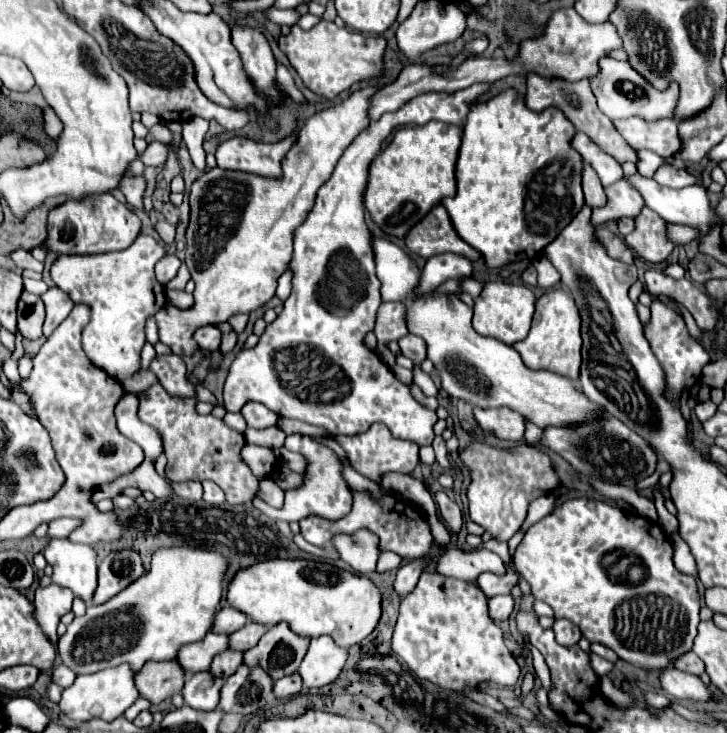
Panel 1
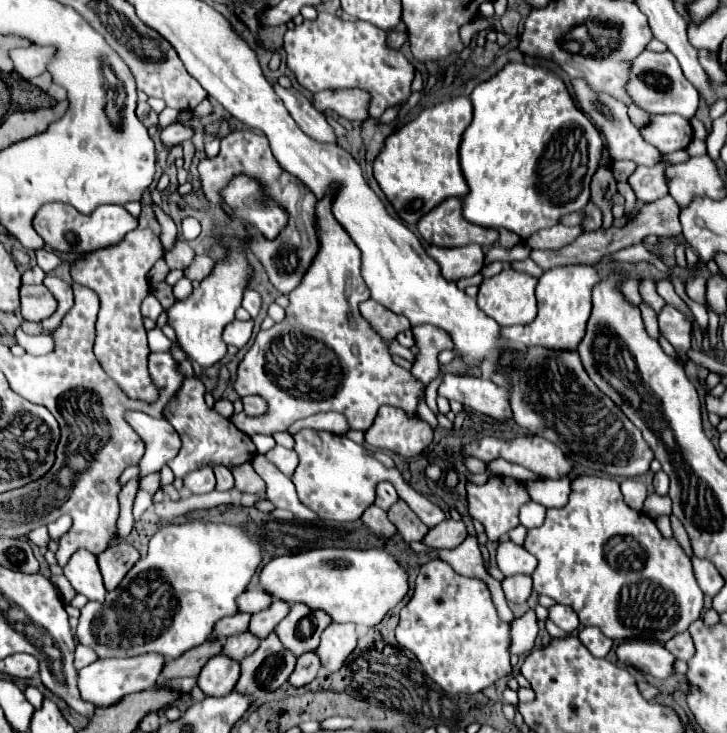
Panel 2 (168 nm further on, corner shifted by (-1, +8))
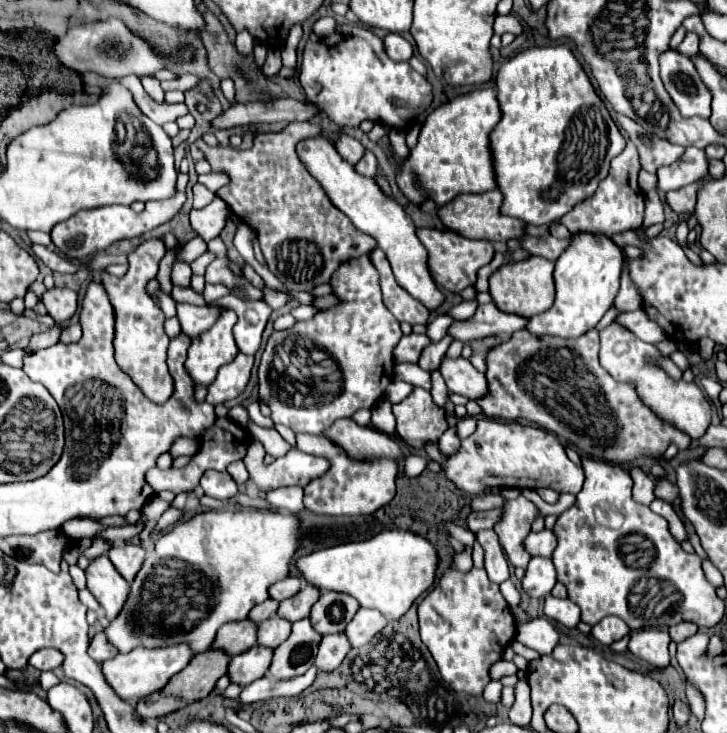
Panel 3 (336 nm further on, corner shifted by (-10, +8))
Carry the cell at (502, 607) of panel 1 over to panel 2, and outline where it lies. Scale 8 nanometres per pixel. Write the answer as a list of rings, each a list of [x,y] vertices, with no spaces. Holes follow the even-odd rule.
[[[509,576],[501,582],[501,588],[503,588],[507,602],[521,604],[531,594],[531,578],[529,576]]]

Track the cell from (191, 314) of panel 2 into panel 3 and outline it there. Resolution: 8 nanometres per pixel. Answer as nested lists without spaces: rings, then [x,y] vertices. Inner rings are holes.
[[[226,310],[210,330],[192,340],[186,360],[186,372],[196,386],[208,388],[216,380],[218,368],[222,364],[230,364],[236,358],[238,346],[232,336],[236,320],[238,316],[234,314],[234,310]]]

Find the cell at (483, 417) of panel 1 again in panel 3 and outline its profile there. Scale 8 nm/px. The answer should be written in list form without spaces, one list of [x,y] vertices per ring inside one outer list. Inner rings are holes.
[[[442,358],[440,374],[448,386],[448,392],[462,394],[470,400],[476,400],[488,392],[488,384],[482,372],[478,372],[466,358]]]

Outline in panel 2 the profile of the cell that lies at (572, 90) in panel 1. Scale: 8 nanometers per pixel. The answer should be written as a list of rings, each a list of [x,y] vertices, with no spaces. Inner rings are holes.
[[[571,80],[571,84],[573,84],[575,98],[579,102],[581,112],[587,114],[591,118],[591,122],[599,128],[599,132],[603,134],[605,144],[607,144],[609,154],[611,154],[613,160],[633,160],[637,166],[655,166],[655,162],[661,154],[655,146],[647,144],[641,138],[639,130],[629,120],[623,102],[617,102],[617,98],[609,98],[609,94],[597,94],[595,90],[589,90],[589,84],[585,80]]]

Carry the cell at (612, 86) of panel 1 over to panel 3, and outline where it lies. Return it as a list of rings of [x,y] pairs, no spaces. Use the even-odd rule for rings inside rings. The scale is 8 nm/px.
[[[666,50],[660,54],[660,74],[666,84],[668,94],[684,116],[710,118],[710,88],[700,80],[694,62],[676,50]]]

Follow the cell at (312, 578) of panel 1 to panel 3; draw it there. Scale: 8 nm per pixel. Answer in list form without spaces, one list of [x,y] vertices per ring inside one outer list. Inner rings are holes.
[[[384,530],[370,540],[338,544],[298,560],[300,576],[306,582],[318,586],[320,590],[346,592],[354,596],[360,606],[376,608],[392,620],[406,614],[414,600],[434,584],[436,568],[436,546],[410,530]]]

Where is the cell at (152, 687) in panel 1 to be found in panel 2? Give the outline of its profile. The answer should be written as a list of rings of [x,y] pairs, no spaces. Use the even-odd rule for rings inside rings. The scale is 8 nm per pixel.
[[[207,640],[201,646],[187,650],[175,660],[165,662],[165,670],[161,670],[161,678],[187,678],[187,676],[197,676],[199,670],[205,666],[205,662],[221,652],[221,642],[219,640]]]

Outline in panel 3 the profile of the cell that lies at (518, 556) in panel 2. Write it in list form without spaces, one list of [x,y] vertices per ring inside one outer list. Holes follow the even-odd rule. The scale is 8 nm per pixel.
[[[540,530],[540,532],[530,532],[526,538],[526,550],[532,556],[546,556],[550,558],[558,540],[554,530]]]

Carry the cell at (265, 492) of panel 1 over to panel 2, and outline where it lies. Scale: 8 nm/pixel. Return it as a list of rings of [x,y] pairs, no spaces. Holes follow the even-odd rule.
[[[251,462],[235,466],[231,472],[235,478],[237,490],[241,490],[245,494],[263,494],[265,492],[265,482],[255,474],[255,470],[251,468]]]

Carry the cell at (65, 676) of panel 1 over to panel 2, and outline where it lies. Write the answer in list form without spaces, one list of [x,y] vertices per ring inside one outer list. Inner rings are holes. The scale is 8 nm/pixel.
[[[77,646],[75,648],[75,670],[81,670],[83,666],[87,666],[87,664],[91,664],[91,662],[95,662],[97,660],[97,654],[91,650],[91,648],[87,648],[87,646]]]

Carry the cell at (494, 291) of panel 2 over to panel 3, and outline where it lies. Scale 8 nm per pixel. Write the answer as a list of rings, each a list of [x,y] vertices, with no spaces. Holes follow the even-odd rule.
[[[530,256],[528,260],[522,262],[508,262],[490,276],[490,294],[500,310],[532,318],[536,314],[546,312],[546,308],[550,308],[554,302],[556,288],[552,274],[554,264],[542,256]]]

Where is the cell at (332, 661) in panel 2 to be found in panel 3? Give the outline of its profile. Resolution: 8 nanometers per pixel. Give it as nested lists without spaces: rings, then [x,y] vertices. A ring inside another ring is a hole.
[[[360,608],[352,618],[352,622],[346,626],[346,634],[352,642],[352,648],[360,648],[368,644],[386,624],[388,624],[388,618],[382,616],[378,610]]]

